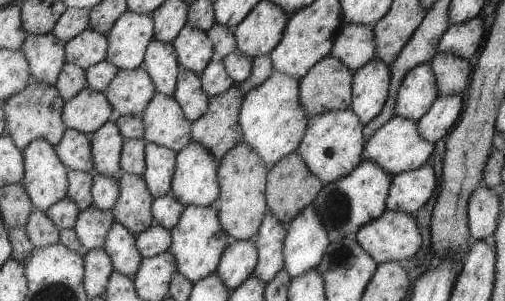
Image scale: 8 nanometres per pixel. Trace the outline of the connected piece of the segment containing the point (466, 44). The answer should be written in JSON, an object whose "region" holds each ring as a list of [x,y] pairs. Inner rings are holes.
{"region":[[[482,17],[461,24],[452,24],[442,37],[439,52],[453,53],[464,59],[472,59],[486,41],[486,25]]]}

